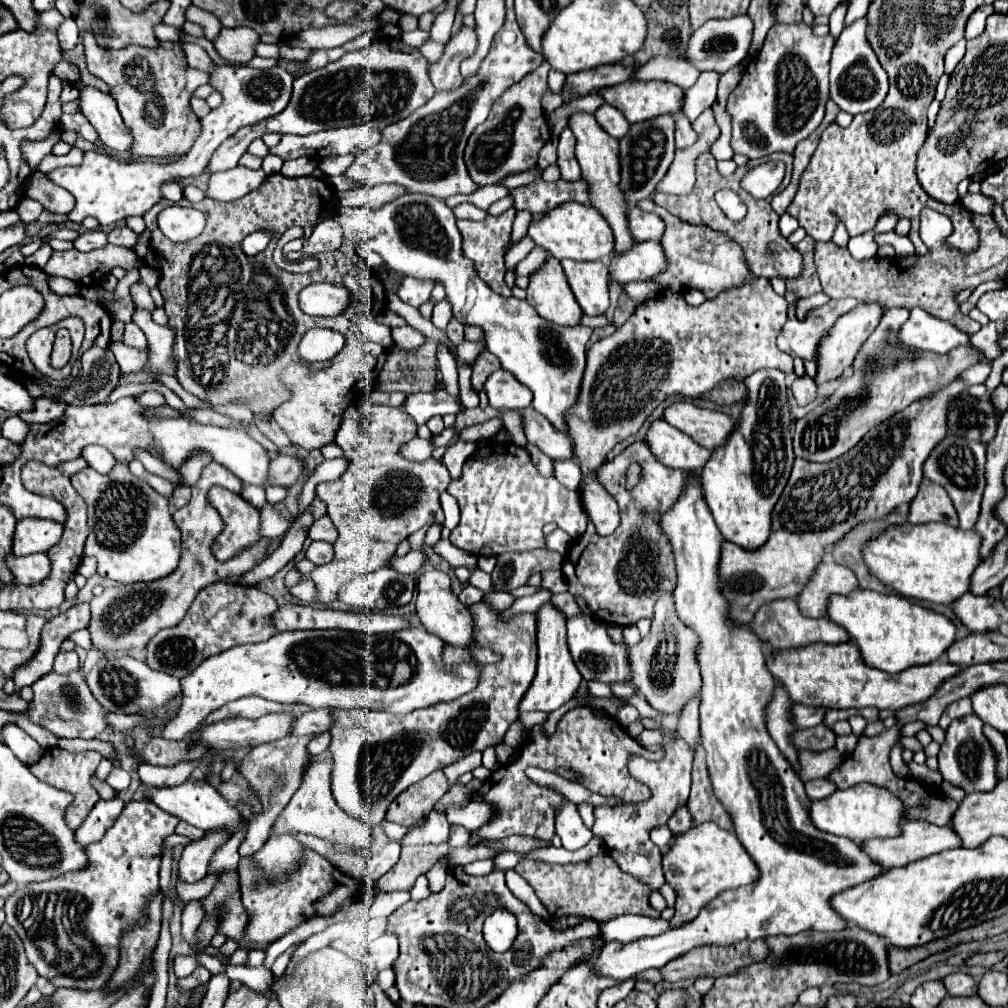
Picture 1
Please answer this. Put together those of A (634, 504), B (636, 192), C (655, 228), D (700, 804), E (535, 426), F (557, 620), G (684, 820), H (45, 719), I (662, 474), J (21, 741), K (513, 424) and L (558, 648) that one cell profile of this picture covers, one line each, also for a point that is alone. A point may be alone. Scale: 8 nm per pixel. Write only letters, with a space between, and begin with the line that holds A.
A I
B
C
D
E
F L
G
H
J
K

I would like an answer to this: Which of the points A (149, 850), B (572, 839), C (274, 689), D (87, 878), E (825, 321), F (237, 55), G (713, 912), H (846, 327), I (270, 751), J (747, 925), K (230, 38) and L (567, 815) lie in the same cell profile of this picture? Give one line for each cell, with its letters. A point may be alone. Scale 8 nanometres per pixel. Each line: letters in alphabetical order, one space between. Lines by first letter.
A D
B L
C
E
F K
G J
H
I

